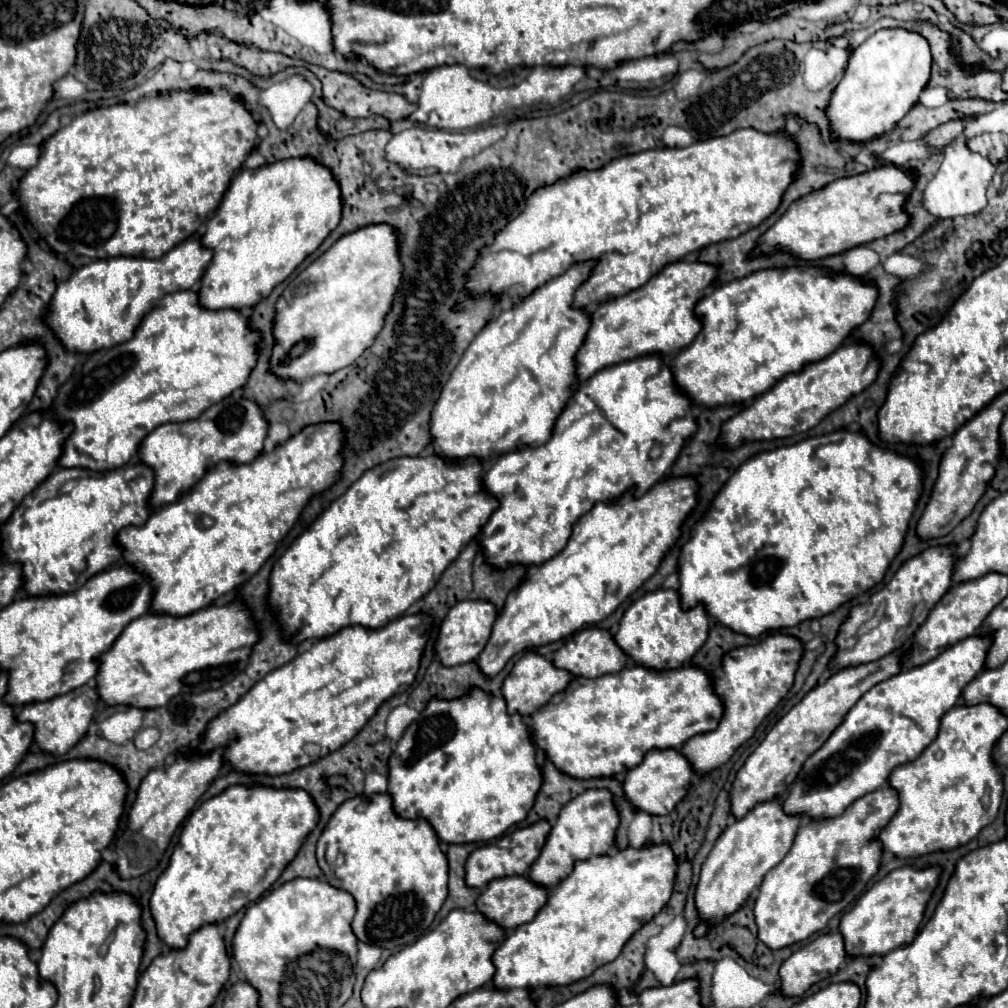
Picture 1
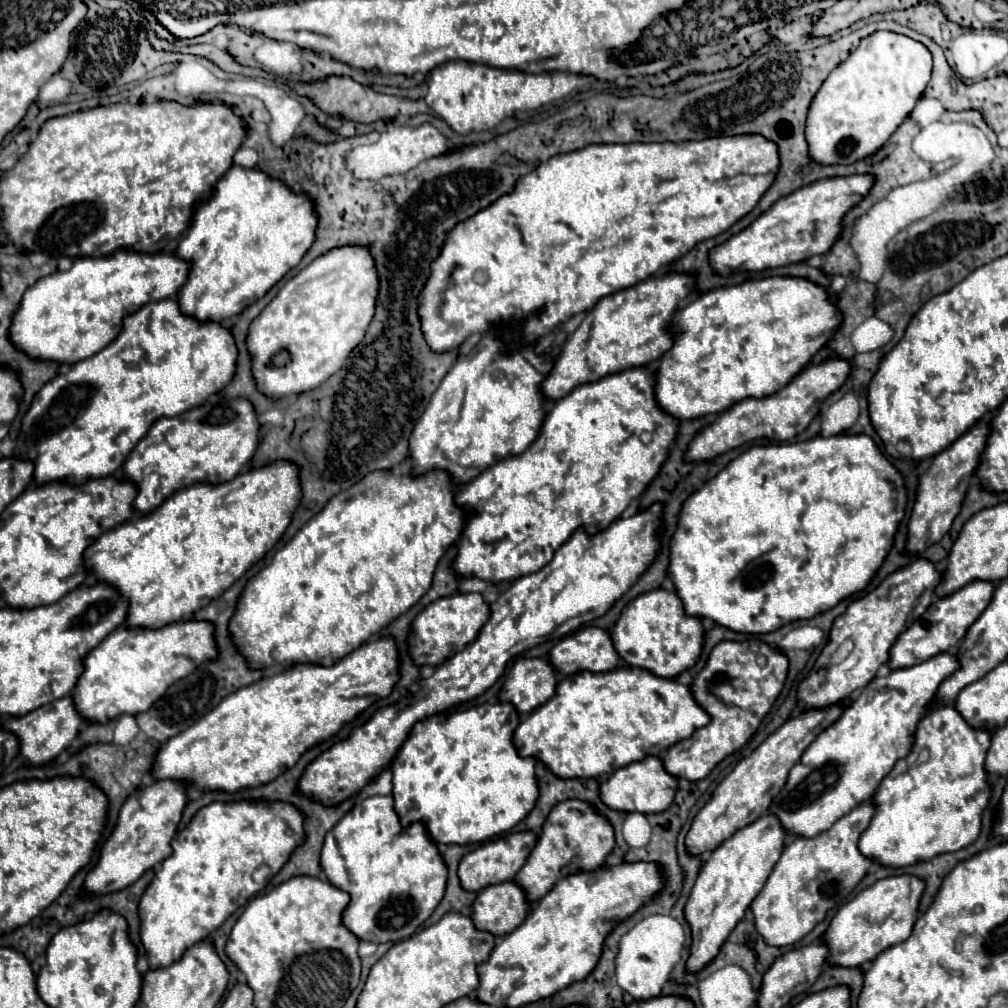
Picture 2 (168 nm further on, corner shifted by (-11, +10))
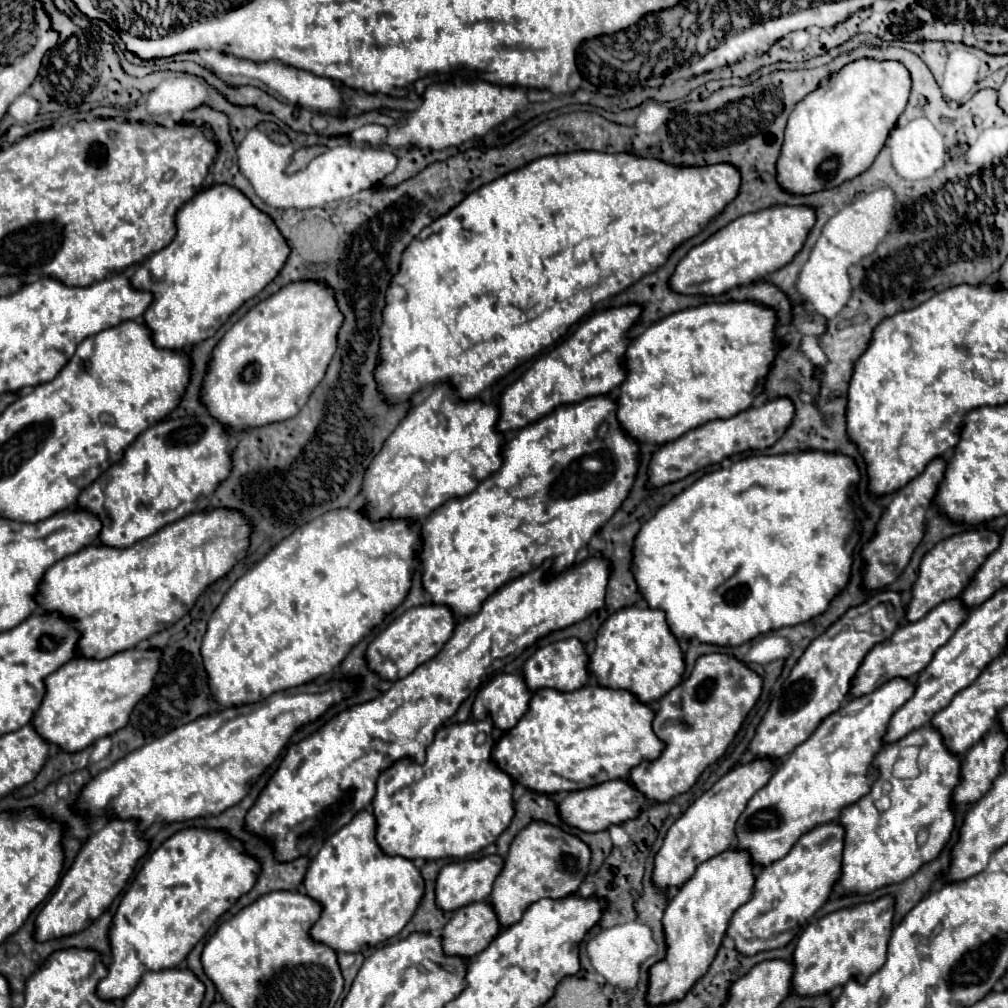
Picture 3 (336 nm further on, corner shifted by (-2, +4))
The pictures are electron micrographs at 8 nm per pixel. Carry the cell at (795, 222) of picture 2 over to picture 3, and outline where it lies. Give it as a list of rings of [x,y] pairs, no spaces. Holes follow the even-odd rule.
[[[772,206],[754,214],[732,220],[722,230],[714,232],[708,240],[688,250],[676,264],[668,284],[678,294],[704,294],[718,296],[736,286],[744,286],[786,266],[804,246],[816,214],[806,206]]]

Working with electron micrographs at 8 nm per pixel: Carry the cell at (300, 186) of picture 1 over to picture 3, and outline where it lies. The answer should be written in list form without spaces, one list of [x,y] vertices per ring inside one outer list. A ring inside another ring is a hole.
[[[214,184],[208,190],[200,190],[176,212],[176,238],[172,244],[146,258],[130,278],[132,288],[152,294],[152,304],[144,312],[144,324],[150,330],[154,346],[182,350],[206,340],[208,328],[222,326],[232,312],[274,280],[286,264],[288,254],[290,248],[272,218],[254,208],[242,192],[228,184]]]

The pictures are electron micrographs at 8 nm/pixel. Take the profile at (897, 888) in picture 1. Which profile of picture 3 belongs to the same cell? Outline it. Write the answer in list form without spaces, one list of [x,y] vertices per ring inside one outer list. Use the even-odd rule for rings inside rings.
[[[884,896],[876,902],[864,902],[856,908],[844,908],[832,912],[818,922],[812,922],[796,942],[792,956],[794,974],[790,980],[792,992],[798,996],[820,996],[836,986],[844,986],[846,980],[858,980],[864,984],[870,972],[876,972],[886,962],[886,944],[892,932],[894,900]]]

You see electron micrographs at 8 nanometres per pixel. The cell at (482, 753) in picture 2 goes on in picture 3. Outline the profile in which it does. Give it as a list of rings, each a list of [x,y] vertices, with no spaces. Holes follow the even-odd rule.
[[[462,722],[444,726],[436,732],[432,744],[426,748],[426,762],[414,764],[404,758],[384,770],[376,784],[376,796],[372,800],[372,814],[376,818],[376,844],[388,856],[402,856],[408,860],[442,860],[442,858],[466,858],[492,844],[510,824],[514,816],[512,788],[514,782],[492,760],[492,722]]]

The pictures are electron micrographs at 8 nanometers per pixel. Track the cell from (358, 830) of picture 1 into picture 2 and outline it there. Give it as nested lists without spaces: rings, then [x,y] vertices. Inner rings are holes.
[[[371,796],[355,804],[325,836],[321,866],[331,884],[351,894],[351,904],[343,912],[345,926],[359,940],[369,940],[377,944],[401,942],[415,934],[415,930],[435,912],[435,908],[443,900],[447,886],[447,866],[435,840],[427,832],[427,826],[423,822],[411,822],[411,826],[401,826],[391,796]]]

